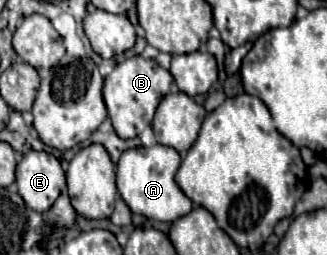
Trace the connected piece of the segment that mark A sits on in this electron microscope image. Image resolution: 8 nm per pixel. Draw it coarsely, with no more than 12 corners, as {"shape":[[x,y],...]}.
{"shape":[[171,146],[131,148],[117,190],[131,212],[175,222],[193,202]]}

